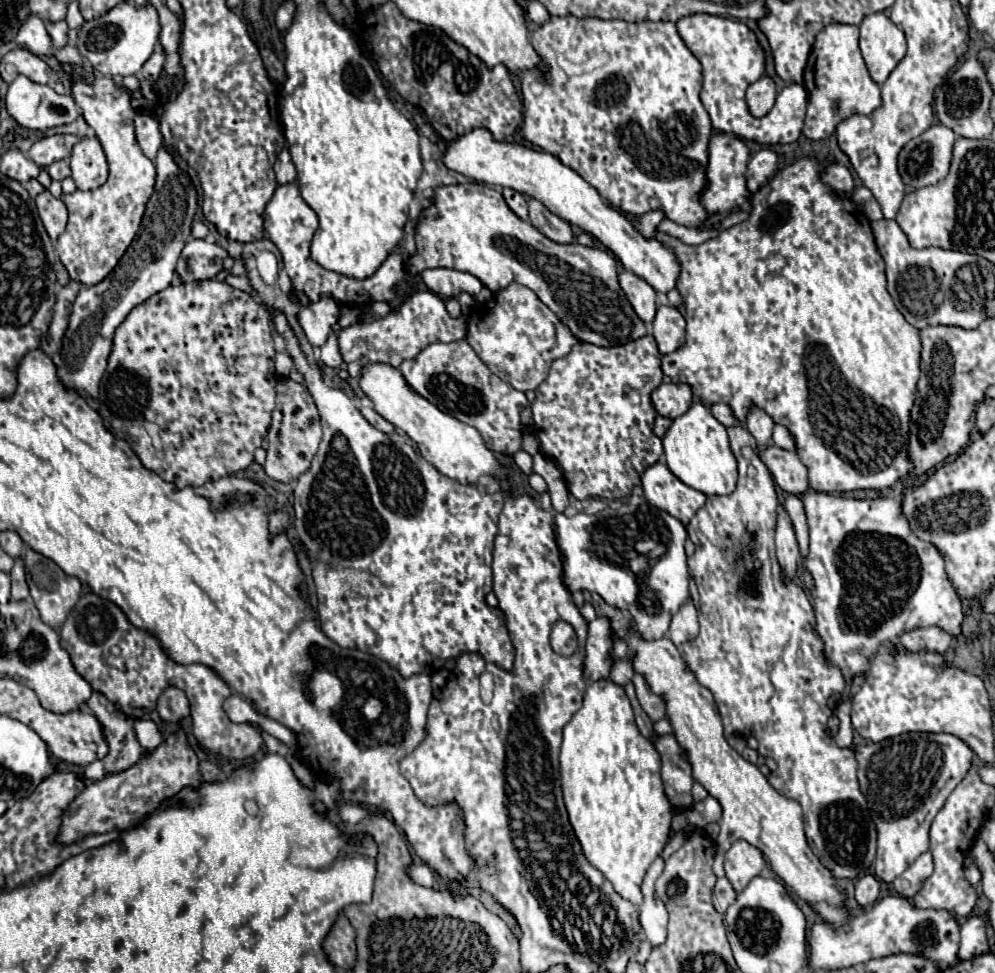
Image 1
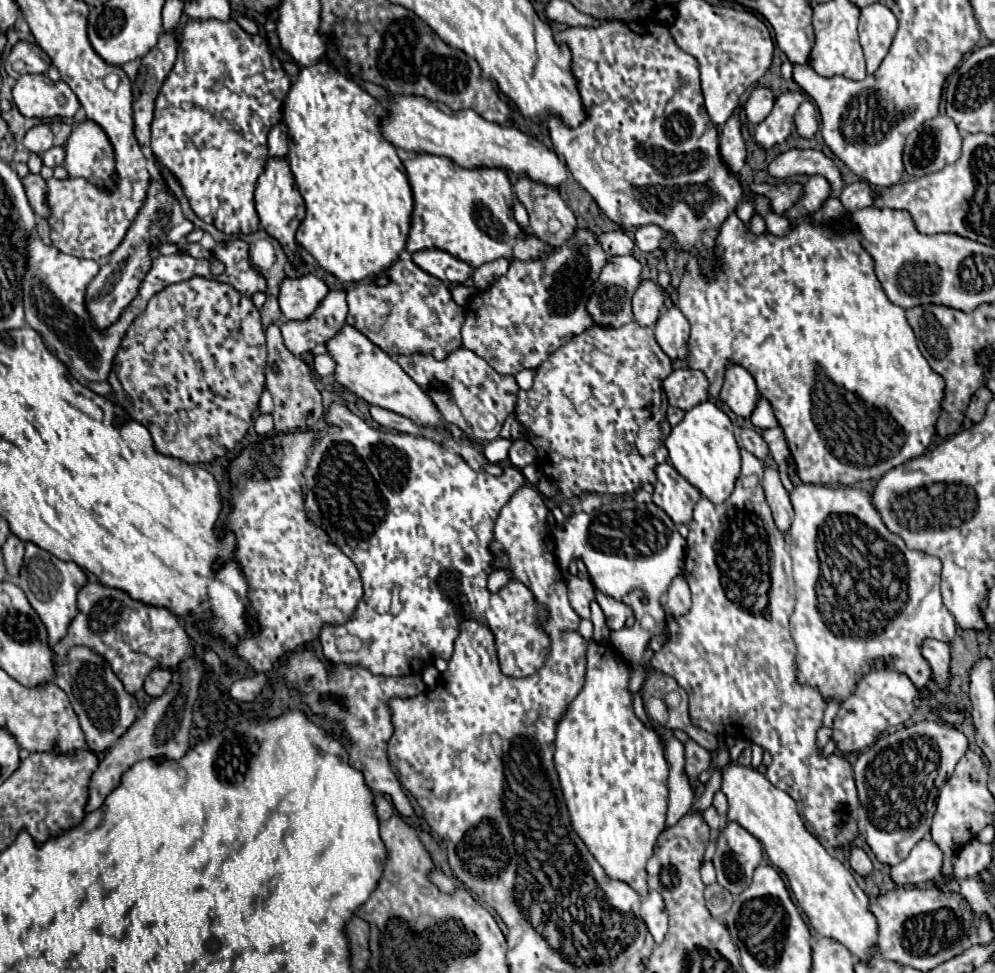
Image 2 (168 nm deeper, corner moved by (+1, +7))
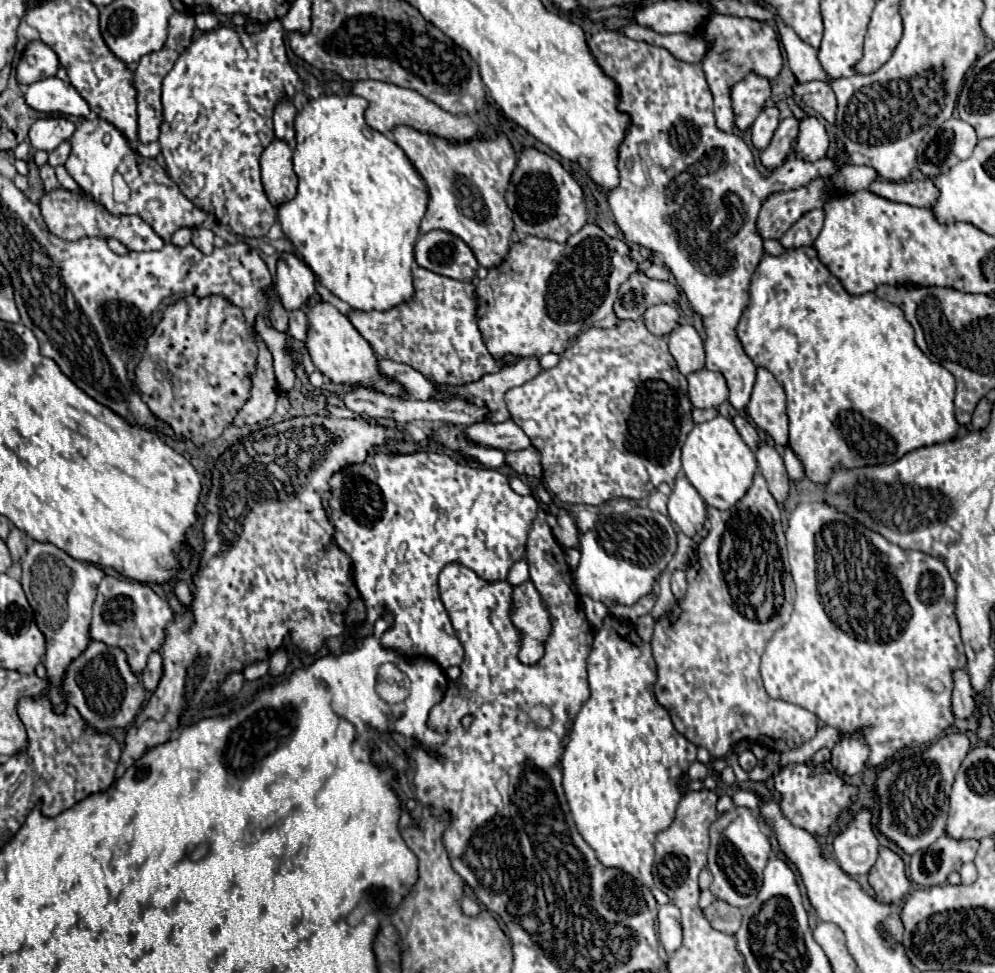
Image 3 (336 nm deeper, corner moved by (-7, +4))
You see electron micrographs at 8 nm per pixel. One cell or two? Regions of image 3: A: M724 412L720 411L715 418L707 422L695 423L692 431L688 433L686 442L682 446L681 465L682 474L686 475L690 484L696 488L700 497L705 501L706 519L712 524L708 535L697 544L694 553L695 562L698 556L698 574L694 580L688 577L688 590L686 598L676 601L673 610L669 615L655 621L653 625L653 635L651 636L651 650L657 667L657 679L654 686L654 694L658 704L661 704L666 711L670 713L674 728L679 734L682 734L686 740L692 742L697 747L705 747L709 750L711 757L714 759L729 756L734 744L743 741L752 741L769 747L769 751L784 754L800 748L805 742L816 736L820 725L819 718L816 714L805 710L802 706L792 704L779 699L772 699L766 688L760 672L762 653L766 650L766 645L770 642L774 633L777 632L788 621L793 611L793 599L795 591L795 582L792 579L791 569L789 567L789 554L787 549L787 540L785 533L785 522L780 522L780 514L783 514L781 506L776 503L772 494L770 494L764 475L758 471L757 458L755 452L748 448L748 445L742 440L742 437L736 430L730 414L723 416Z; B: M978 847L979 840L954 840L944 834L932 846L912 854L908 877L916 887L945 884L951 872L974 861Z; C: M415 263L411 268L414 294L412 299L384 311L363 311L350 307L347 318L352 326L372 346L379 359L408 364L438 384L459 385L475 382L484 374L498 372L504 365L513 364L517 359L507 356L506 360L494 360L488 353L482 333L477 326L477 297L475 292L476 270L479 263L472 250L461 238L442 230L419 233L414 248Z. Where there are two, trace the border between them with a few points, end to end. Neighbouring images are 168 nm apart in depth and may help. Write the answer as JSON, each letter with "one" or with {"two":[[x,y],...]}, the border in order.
{"A":{"two":[[757,470],[753,474],[747,490],[732,507],[721,510],[713,505],[705,505]]},"B":"one","C":{"two":[[415,263],[417,262],[427,269],[453,279],[470,280],[473,282]]}}

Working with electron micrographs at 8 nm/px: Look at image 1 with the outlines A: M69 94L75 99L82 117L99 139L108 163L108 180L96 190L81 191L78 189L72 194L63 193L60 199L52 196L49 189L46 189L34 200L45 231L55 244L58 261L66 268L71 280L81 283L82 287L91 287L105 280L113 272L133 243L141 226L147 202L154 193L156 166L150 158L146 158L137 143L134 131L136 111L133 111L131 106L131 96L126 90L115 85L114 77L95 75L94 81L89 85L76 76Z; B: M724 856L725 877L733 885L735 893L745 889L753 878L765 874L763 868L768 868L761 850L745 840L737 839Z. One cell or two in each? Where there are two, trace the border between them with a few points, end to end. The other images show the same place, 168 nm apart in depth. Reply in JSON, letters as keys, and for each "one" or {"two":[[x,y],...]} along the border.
{"A":{"two":[[61,199],[67,211],[67,220],[64,229],[58,235],[55,243]]},"B":"one"}

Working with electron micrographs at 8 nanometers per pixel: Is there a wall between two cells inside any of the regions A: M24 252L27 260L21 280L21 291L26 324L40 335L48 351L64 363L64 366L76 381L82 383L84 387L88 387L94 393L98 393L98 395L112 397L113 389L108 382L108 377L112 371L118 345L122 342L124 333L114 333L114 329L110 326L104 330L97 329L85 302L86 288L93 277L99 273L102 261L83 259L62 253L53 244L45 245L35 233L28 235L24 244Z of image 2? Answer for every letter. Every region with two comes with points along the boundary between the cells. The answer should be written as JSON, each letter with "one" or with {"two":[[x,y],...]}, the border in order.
{"A":"one"}

